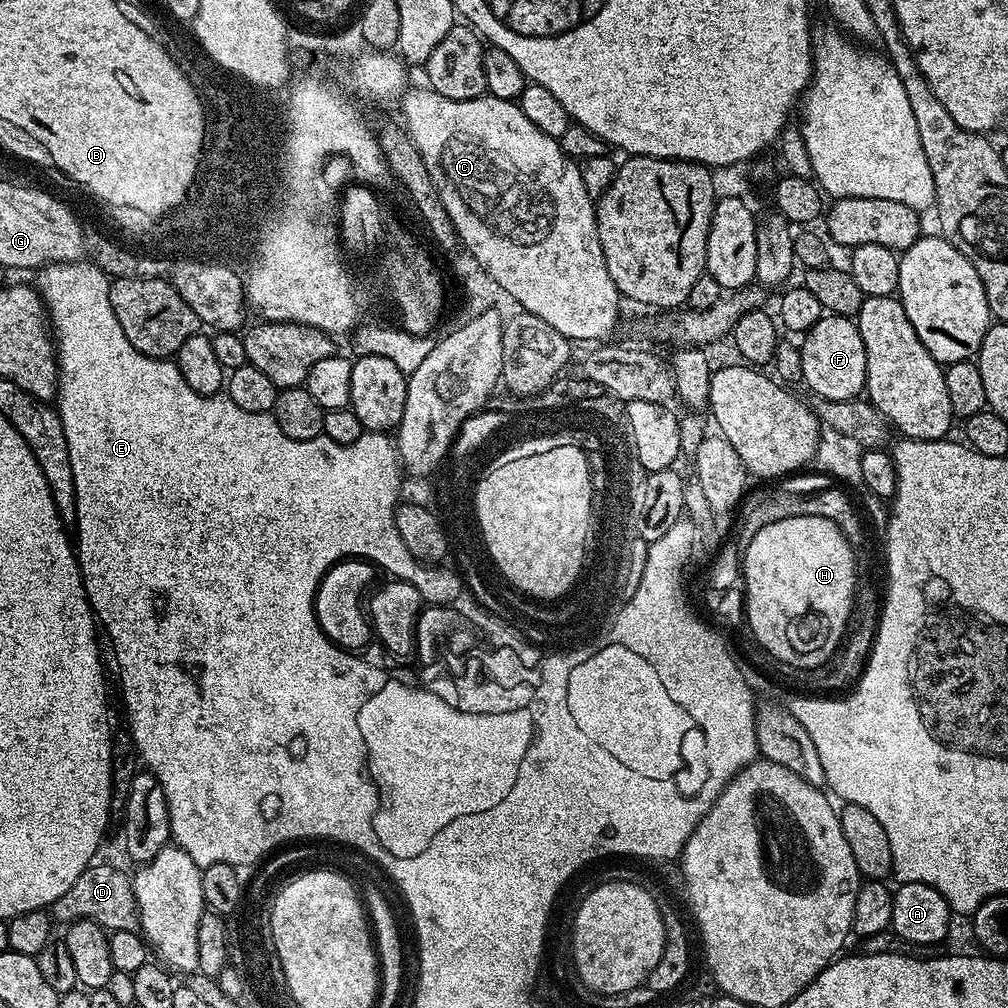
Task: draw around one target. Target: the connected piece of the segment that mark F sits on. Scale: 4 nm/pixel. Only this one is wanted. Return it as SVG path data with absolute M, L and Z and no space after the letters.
M825 314L803 340L804 344L799 345L799 350L806 361L802 366L802 374L809 393L824 400L854 400L865 391L868 382L866 346L855 319Z

